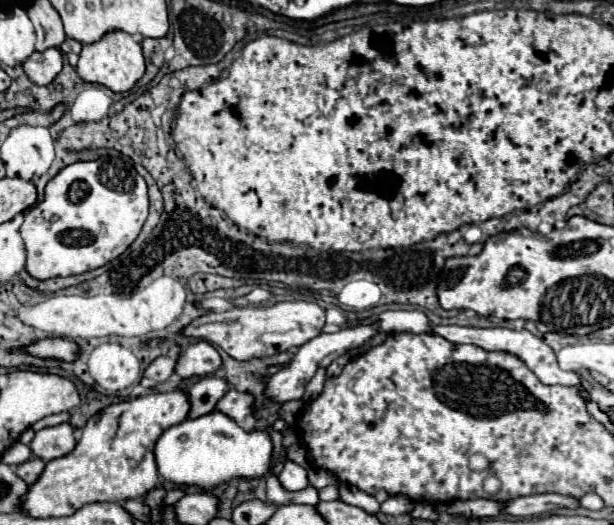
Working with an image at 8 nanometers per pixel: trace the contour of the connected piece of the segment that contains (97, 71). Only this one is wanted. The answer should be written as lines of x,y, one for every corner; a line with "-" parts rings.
121,30
109,32
99,42
83,46
83,52
81,52
79,64
77,64
77,74
85,82
103,84
117,94
129,92
135,86
135,82
141,80
141,76
145,74
145,58
141,52
141,44
133,36
129,36

